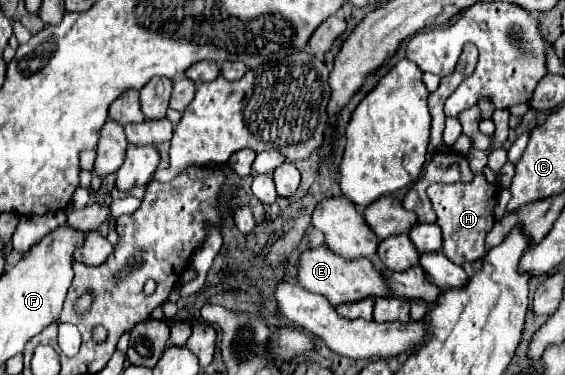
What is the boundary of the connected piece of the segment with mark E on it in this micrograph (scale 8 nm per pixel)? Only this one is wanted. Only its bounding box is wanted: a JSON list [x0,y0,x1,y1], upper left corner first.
[298,246,392,306]

